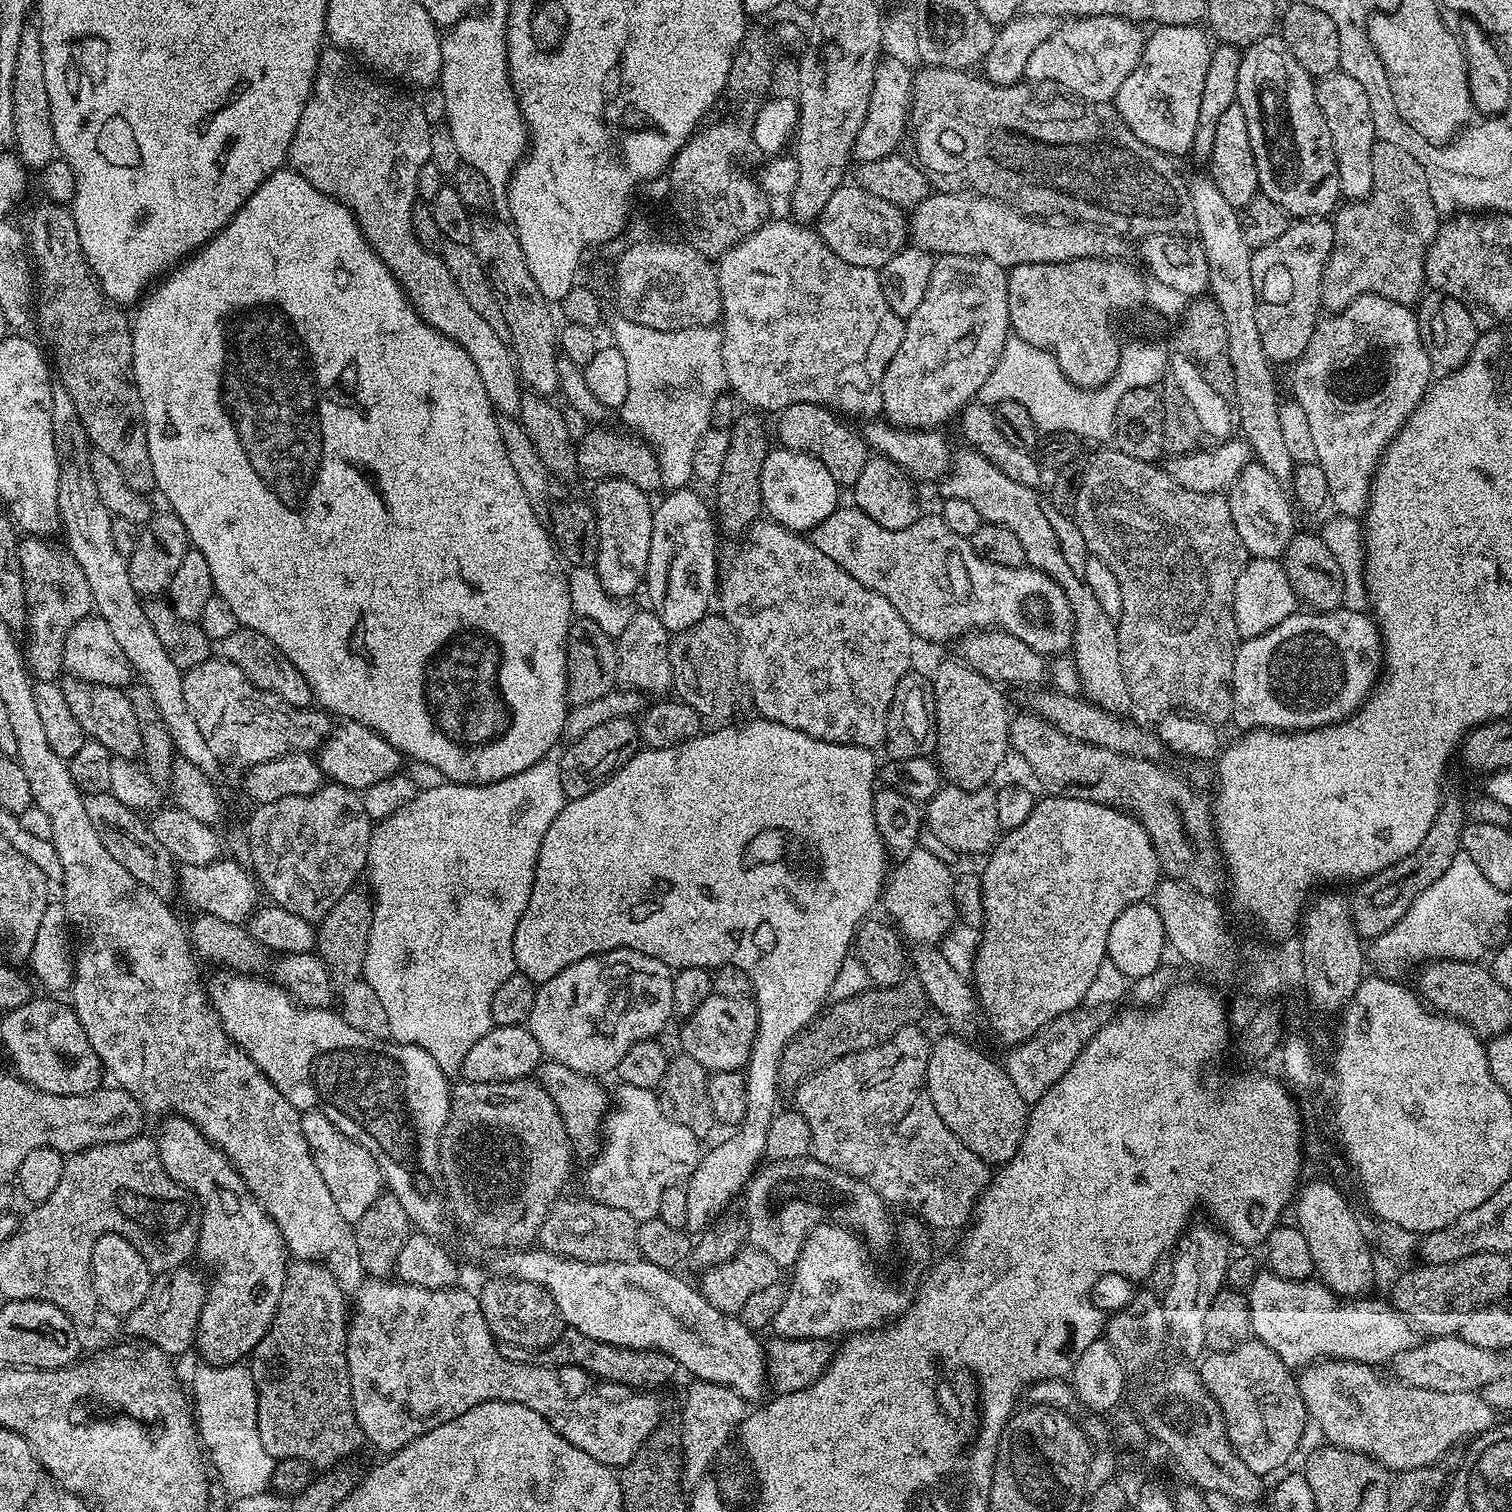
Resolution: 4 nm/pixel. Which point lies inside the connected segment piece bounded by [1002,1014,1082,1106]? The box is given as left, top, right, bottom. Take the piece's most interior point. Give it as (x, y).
(1034, 1065)

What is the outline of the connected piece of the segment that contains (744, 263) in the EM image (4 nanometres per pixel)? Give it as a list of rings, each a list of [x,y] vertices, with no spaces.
[[[772,218],[761,228],[754,230],[754,234],[750,234],[745,240],[723,252],[718,258],[715,270],[722,313],[722,331],[720,334],[722,362],[726,370],[728,388],[734,393],[737,401],[745,400],[751,405],[749,406],[751,409],[759,410],[758,408],[761,408],[762,411],[773,412],[773,414],[779,414],[785,408],[795,404],[823,404],[825,408],[833,409],[845,417],[876,418],[883,413],[884,407],[879,394],[880,383],[884,377],[886,366],[894,358],[898,346],[902,346],[905,317],[894,314],[894,310],[890,310],[890,302],[886,302],[886,294],[882,294],[880,273],[877,269],[852,266],[850,262],[844,262],[842,258],[838,258],[838,254],[834,254],[834,250],[830,250],[830,246],[826,246],[826,242],[820,233],[811,227],[798,224],[791,218],[785,218],[785,220]]]

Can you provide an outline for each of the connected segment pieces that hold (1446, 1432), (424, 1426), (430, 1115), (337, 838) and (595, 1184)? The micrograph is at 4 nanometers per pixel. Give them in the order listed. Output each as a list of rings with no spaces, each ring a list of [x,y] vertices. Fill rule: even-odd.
[[[1317,1360],[1299,1373],[1298,1381],[1302,1402],[1306,1406],[1311,1423],[1320,1427],[1327,1443],[1351,1452],[1373,1456],[1378,1463],[1393,1473],[1424,1470],[1444,1456],[1459,1440],[1471,1441],[1486,1429],[1493,1427],[1494,1409],[1479,1394],[1459,1392],[1446,1394],[1442,1390],[1419,1388],[1413,1384],[1391,1382],[1387,1384],[1377,1369],[1357,1360]]]
[[[368,1278],[354,1293],[354,1300],[356,1305],[351,1305],[348,1322],[348,1373],[354,1414],[364,1431],[365,1441],[384,1452],[380,1454],[402,1450],[422,1434],[458,1418],[458,1414],[466,1414],[466,1410],[482,1402],[501,1400],[530,1406],[530,1410],[542,1414],[570,1446],[578,1446],[578,1450],[586,1450],[590,1458],[619,1470],[638,1454],[653,1430],[662,1423],[660,1400],[656,1397],[659,1395],[655,1391],[633,1391],[623,1402],[610,1402],[601,1394],[592,1396],[591,1391],[575,1396],[563,1388],[559,1375],[523,1368],[507,1360],[499,1352],[498,1341],[483,1320],[477,1293],[467,1292],[463,1286],[430,1290],[395,1278]]]
[[[231,970],[213,972],[216,973],[213,974],[212,981],[207,981],[206,991],[209,1000],[212,1002],[212,1008],[216,1011],[216,1017],[222,1022],[229,1038],[258,1065],[262,1074],[266,1074],[266,1078],[270,1078],[270,1082],[274,1082],[274,1086],[278,1086],[282,1098],[286,1098],[286,1102],[290,1102],[290,1106],[294,1106],[301,1113],[321,1112],[326,1114],[326,1118],[330,1118],[330,1122],[334,1122],[334,1126],[338,1126],[338,1130],[342,1130],[342,1134],[354,1138],[354,1142],[358,1142],[366,1150],[370,1150],[374,1162],[378,1162],[380,1172],[384,1176],[387,1191],[393,1192],[398,1198],[398,1202],[402,1202],[402,1207],[406,1209],[406,1214],[410,1214],[413,1225],[428,1226],[424,1224],[434,1223],[440,1216],[440,1204],[442,1208],[442,1196],[438,1191],[438,1185],[441,1183],[440,1135],[446,1126],[446,1118],[450,1110],[450,1080],[444,1075],[444,1071],[438,1066],[438,1062],[434,1062],[434,1058],[430,1058],[430,1054],[426,1054],[426,1050],[422,1050],[413,1044],[397,1044],[388,1038],[379,1040],[370,1034],[362,1034],[362,1030],[354,1030],[354,1026],[345,1022],[339,1011],[337,1013],[332,1012],[331,1007],[303,1008],[301,1004],[293,1000],[286,988],[281,988],[271,979],[268,979],[269,981],[258,980],[262,978]]]
[[[331,782],[325,783],[323,788],[319,788],[314,794],[302,794],[301,796],[291,796],[290,798],[278,798],[278,802],[266,802],[257,804],[251,809],[252,817],[248,820],[248,833],[246,839],[248,842],[248,860],[250,861],[251,871],[258,881],[259,887],[268,895],[267,899],[280,908],[290,910],[290,914],[298,914],[298,918],[306,918],[313,922],[319,922],[324,919],[324,915],[361,879],[362,873],[368,866],[368,847],[372,841],[372,829],[374,821],[366,814],[366,806],[362,799],[361,793],[353,792],[350,788],[344,788],[340,784]]]
[[[620,1084],[614,1107],[602,1123],[604,1145],[596,1161],[584,1172],[587,1195],[597,1204],[626,1210],[636,1221],[658,1217],[658,1202],[670,1186],[687,1181],[702,1155],[701,1137],[662,1114],[660,1097],[651,1088]]]

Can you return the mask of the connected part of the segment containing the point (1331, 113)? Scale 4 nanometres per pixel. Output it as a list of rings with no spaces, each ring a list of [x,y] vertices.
[[[1339,70],[1315,81],[1316,97],[1322,114],[1328,120],[1330,138],[1338,162],[1340,194],[1345,201],[1364,200],[1374,186],[1374,146],[1377,139],[1370,101],[1355,78]]]

